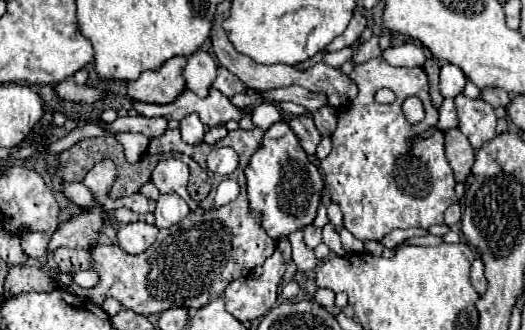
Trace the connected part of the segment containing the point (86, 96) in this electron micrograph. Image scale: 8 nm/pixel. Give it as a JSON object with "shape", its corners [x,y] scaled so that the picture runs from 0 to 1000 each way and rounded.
{"shape":[[[128,236],[124,248],[112,248],[105,261],[109,285],[128,303],[128,309],[162,309],[162,315],[177,315],[181,303],[189,303],[200,279],[185,273],[185,267],[170,267],[170,261],[147,261],[135,236]]]}

